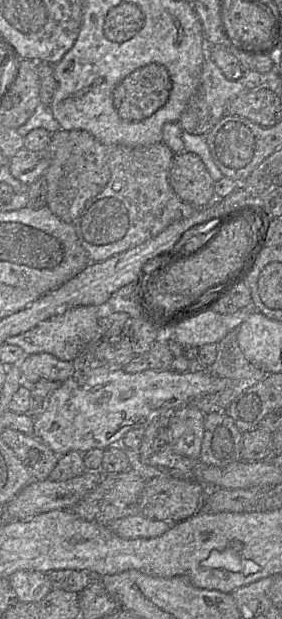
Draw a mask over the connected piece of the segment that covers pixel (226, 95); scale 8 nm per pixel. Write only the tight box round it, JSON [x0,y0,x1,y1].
[178,56,246,134]

